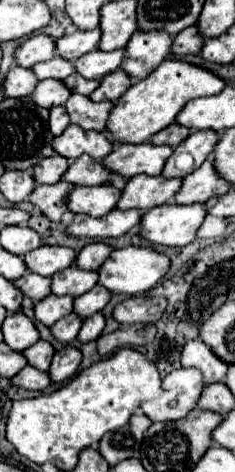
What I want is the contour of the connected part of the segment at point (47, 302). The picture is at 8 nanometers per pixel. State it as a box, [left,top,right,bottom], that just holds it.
[34,294,74,326]

